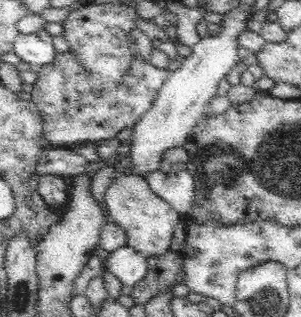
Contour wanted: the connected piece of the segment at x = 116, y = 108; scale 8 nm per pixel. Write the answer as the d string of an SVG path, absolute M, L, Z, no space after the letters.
M56 54L52 63L37 70L31 101L41 111L43 132L40 137L42 151L70 148L77 142L96 142L116 137L124 128L134 128L151 108L164 82L168 81L172 67L156 68L141 59L133 63L122 85L96 98L90 94L86 76L76 59L70 54Z

